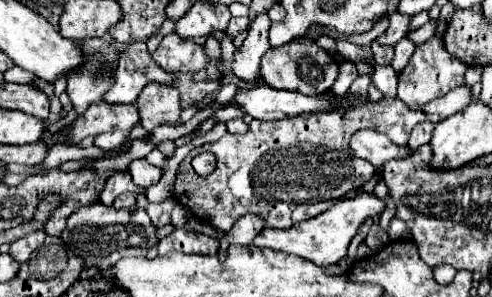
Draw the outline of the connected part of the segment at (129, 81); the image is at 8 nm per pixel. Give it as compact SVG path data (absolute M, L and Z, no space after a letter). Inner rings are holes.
M132 42L120 54L120 62L118 62L118 70L116 70L116 82L104 94L104 102L130 104L138 98L140 90L148 82L174 84L174 78L172 78L172 74L168 74L160 66L156 66L156 62L152 60L144 42Z

